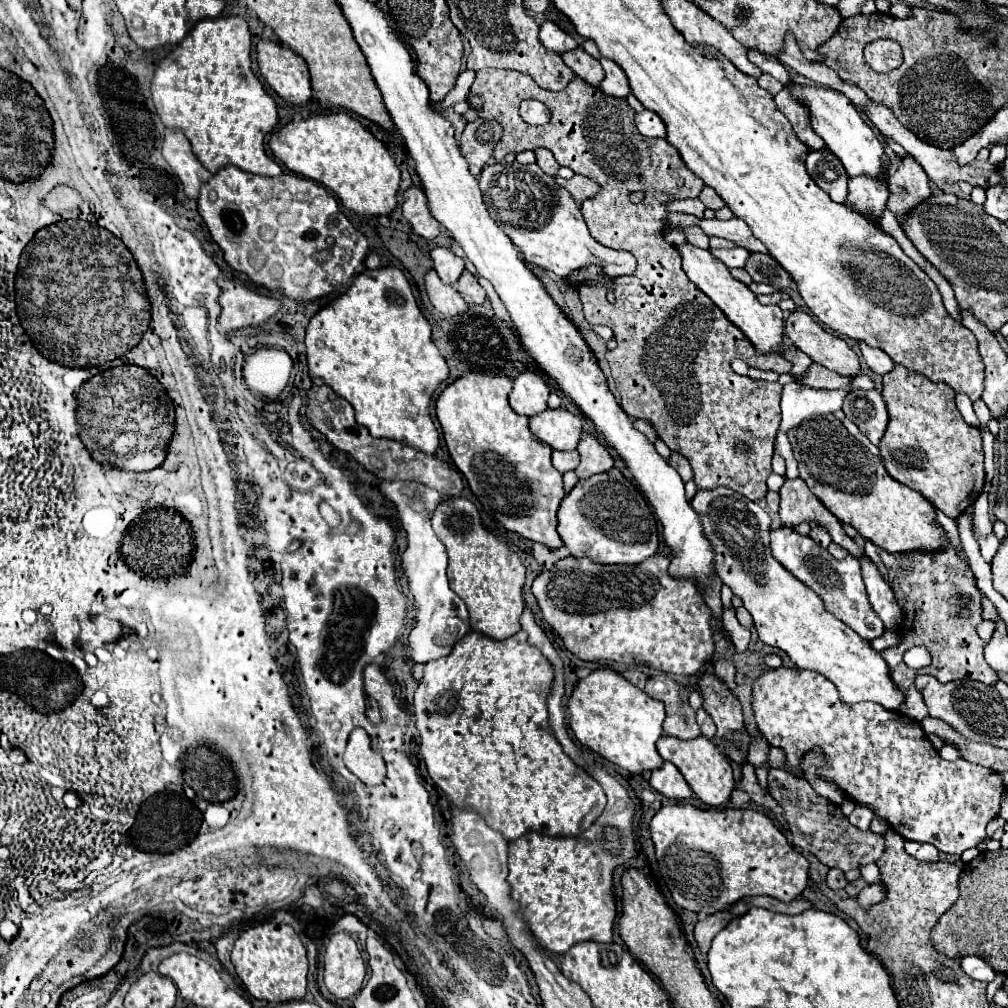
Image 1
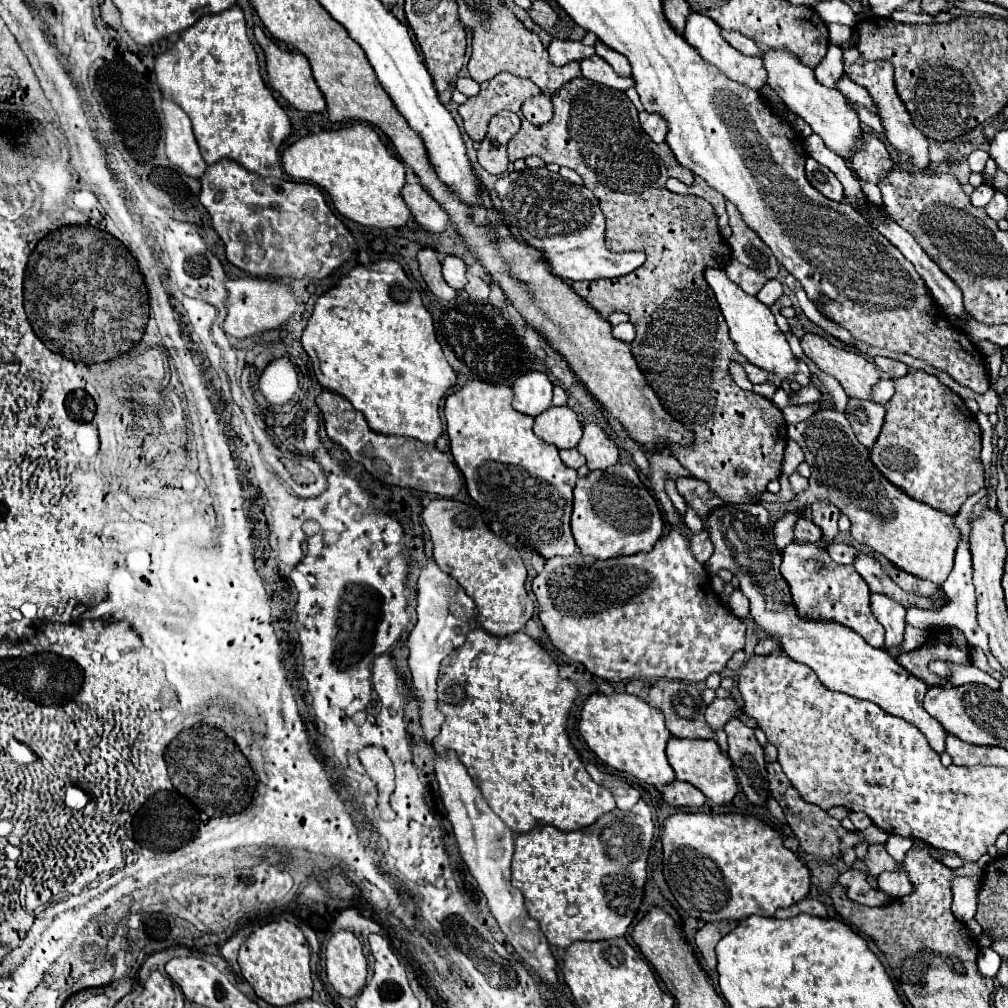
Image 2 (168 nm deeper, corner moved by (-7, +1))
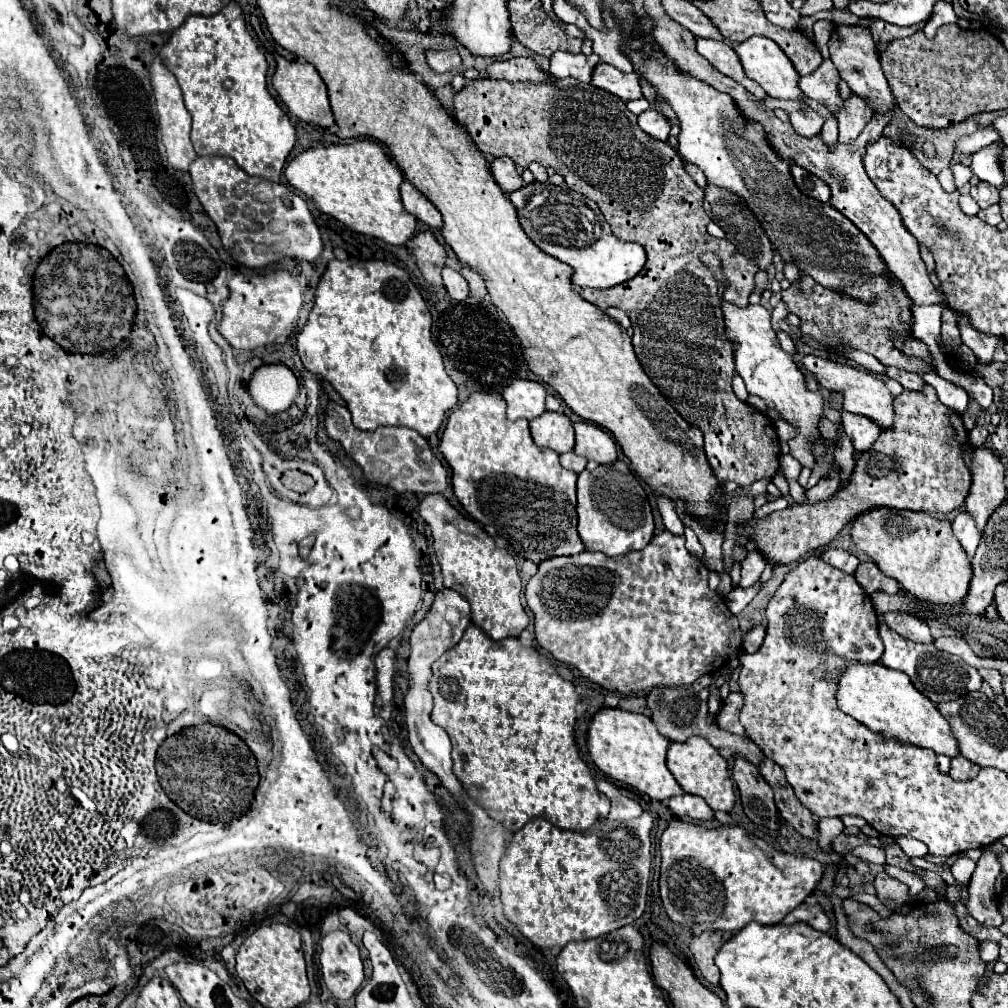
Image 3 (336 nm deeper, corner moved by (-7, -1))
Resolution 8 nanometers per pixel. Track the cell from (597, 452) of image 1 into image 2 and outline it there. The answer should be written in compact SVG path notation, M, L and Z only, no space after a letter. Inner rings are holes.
M585 424L577 450L587 458L589 470L605 470L611 464L619 462L617 444L597 424Z

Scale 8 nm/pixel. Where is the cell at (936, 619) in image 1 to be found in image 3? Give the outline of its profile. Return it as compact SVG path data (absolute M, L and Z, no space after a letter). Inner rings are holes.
M861 562L855 570L855 580L861 584L861 588L871 596L871 592L887 592L895 594L899 590L899 582L885 576L875 562Z

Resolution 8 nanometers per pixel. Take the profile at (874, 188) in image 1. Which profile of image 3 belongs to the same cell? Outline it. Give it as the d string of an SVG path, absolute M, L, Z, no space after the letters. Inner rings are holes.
M851 94L847 100L843 100L843 108L837 112L839 142L847 144L853 138L857 138L859 132L865 128L865 124L871 120L873 112L875 110L861 96Z

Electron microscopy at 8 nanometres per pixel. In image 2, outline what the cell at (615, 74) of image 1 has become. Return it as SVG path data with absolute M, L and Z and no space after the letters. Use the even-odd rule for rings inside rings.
M597 42L597 44L595 44L595 52L597 52L605 62L609 62L609 64L613 66L613 70L615 70L619 76L623 76L623 78L631 76L629 60L627 60L623 54L619 54L619 52L607 48L603 42Z

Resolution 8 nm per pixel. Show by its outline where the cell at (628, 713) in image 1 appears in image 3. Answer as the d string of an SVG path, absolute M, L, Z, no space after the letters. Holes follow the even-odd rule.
M601 708L593 716L587 732L589 754L601 772L659 802L685 794L665 764L669 744L671 742L657 732L651 718L619 708Z

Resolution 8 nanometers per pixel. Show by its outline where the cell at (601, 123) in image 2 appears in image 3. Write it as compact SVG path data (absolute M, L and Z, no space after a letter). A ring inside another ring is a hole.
M573 78L549 80L543 84L533 82L505 82L505 80L471 80L461 92L455 94L455 120L467 130L475 146L493 158L507 156L519 168L527 168L531 162L539 162L545 168L553 168L567 182L569 190L583 194L593 200L603 216L609 220L615 236L625 242L637 242L647 252L647 262L639 276L607 290L581 288L579 294L599 306L601 310L615 306L631 318L633 326L633 348L635 354L659 388L659 392L669 400L669 404L705 436L705 454L721 482L733 480L739 486L751 486L755 480L773 478L779 470L779 438L773 424L753 406L741 402L733 390L731 380L735 372L731 342L725 334L725 318L721 312L723 302L735 306L747 306L749 294L755 290L757 266L735 250L733 244L707 234L707 224L711 218L703 210L703 190L685 172L679 154L661 140L651 138L637 126L637 116L631 114L623 100L617 96L595 88L593 84L583 84ZM585 132L597 132L589 144ZM711 250L721 256L723 270L729 280L725 294L719 294L717 282L711 272L701 264L699 254Z

